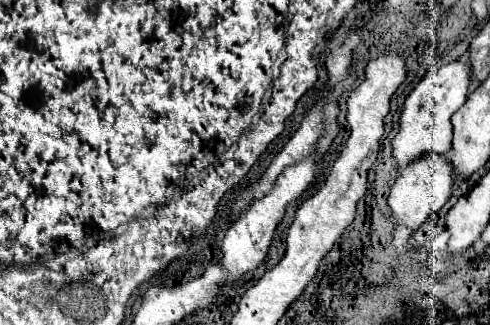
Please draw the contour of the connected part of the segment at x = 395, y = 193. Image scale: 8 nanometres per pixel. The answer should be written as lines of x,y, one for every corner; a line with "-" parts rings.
422,156
422,160
416,160
408,164
398,180
394,182
390,194
388,194
388,206
394,216
394,226
406,226
410,232
416,232
422,222
432,214
438,212
450,198
452,186
454,186
454,172
448,156

